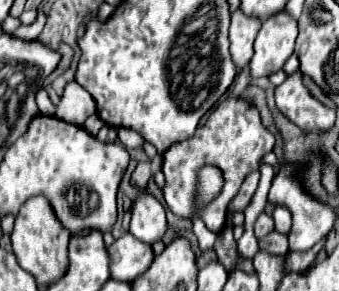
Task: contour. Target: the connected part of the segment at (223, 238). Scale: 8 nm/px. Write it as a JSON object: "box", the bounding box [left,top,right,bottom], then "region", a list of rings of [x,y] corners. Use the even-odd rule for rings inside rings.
{"box":[214,226,254,272],"region":[[[226,226],[226,228],[218,234],[218,242],[214,244],[214,250],[216,250],[216,254],[218,254],[218,262],[222,262],[226,268],[236,266],[236,268],[254,272],[252,260],[242,260],[242,258],[238,258],[238,254],[236,254],[236,240],[234,236],[232,236],[232,228]]]}

